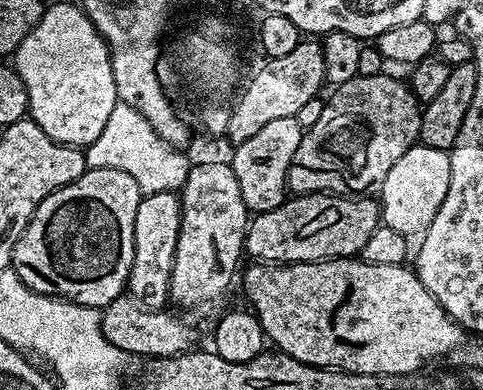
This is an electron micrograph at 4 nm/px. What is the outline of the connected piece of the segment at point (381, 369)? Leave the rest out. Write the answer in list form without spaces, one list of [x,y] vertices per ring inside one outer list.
[[[358,257],[327,258],[324,262],[288,262],[286,264],[251,264],[247,271],[244,269],[243,290],[247,293],[250,309],[259,317],[259,323],[264,335],[269,339],[274,349],[282,350],[283,353],[293,356],[310,366],[325,366],[332,370],[344,370],[350,374],[413,374],[420,368],[427,368],[430,362],[438,358],[447,358],[455,354],[463,346],[465,331],[458,326],[451,317],[429,296],[429,288],[421,284],[421,280],[415,275],[410,265],[404,264],[369,264]]]

